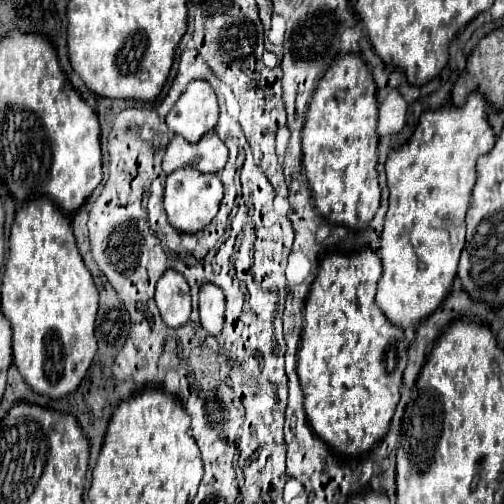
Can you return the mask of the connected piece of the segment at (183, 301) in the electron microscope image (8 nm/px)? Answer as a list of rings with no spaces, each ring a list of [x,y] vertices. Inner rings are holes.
[[[168,270],[156,284],[156,306],[162,314],[162,320],[178,328],[186,324],[190,316],[190,288],[180,274]]]

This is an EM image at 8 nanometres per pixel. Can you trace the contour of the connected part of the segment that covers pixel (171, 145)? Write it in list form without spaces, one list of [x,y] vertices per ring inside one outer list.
[[[210,130],[196,144],[190,144],[184,136],[174,134],[166,146],[162,168],[166,174],[182,166],[198,166],[202,172],[220,172],[226,166],[228,148],[218,138],[216,130]]]

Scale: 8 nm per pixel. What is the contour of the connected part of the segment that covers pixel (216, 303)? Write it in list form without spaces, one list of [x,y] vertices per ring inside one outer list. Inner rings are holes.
[[[212,282],[200,288],[200,320],[202,328],[212,336],[220,334],[224,326],[224,292]]]

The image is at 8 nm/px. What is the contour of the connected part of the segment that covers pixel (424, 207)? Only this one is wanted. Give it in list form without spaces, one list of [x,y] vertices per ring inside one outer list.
[[[470,94],[462,108],[444,106],[420,116],[420,122],[412,138],[398,150],[392,150],[386,162],[386,178],[390,188],[390,208],[386,212],[384,230],[380,236],[380,258],[384,266],[382,282],[378,284],[376,302],[384,316],[400,326],[408,328],[428,318],[446,298],[452,280],[456,278],[458,258],[464,246],[466,234],[466,210],[470,192],[476,184],[476,160],[494,148],[494,132],[486,120],[486,100],[482,94]]]

